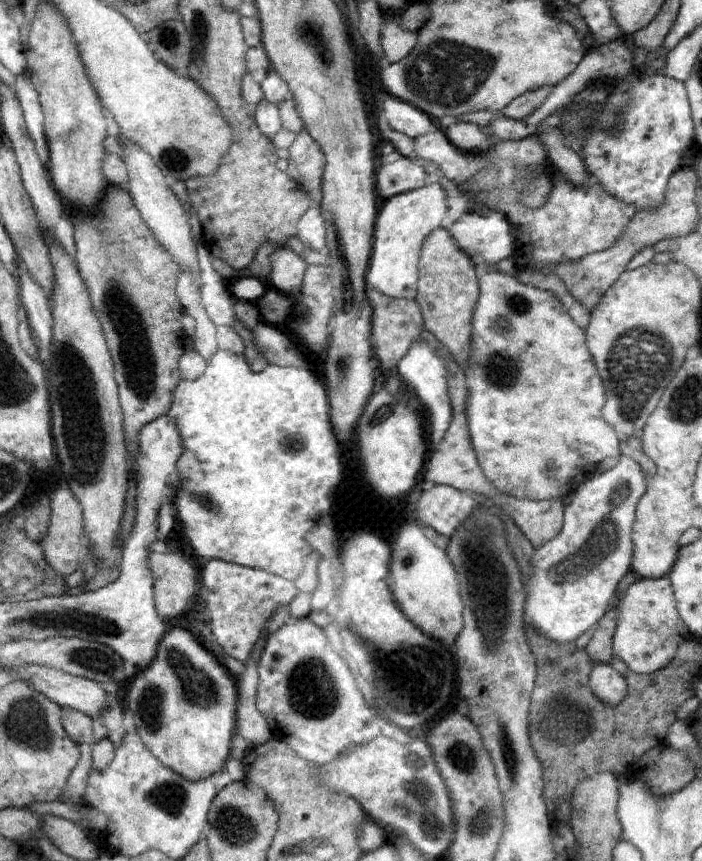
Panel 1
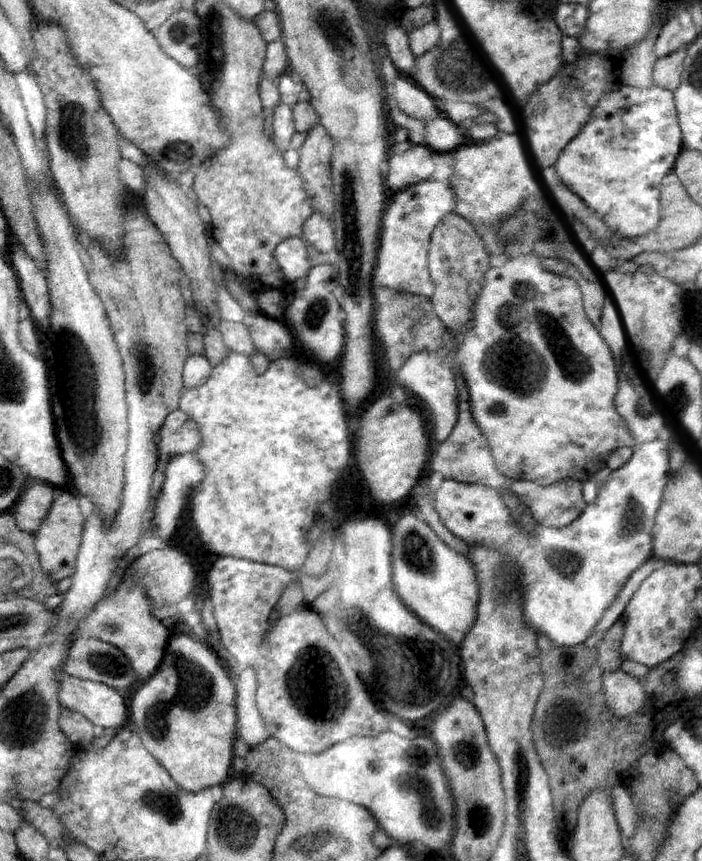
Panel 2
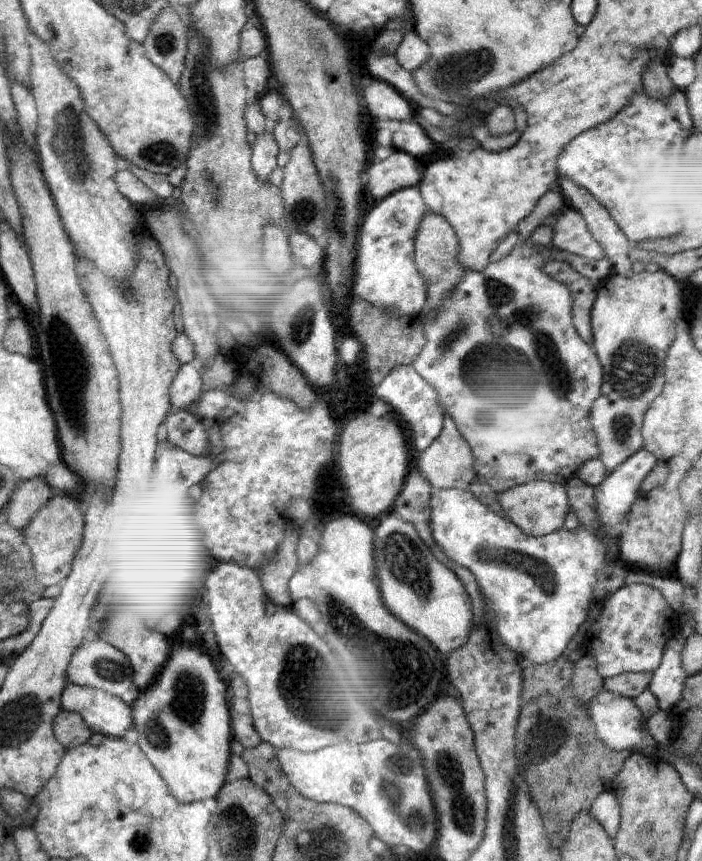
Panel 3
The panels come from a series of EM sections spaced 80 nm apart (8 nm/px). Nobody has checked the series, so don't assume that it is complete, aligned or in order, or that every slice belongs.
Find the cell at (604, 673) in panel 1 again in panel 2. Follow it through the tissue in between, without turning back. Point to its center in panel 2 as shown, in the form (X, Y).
(624, 695)

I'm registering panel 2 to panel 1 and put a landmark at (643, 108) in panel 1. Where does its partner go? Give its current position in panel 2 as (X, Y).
(628, 116)

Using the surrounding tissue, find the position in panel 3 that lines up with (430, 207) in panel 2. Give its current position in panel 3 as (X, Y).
(415, 215)

